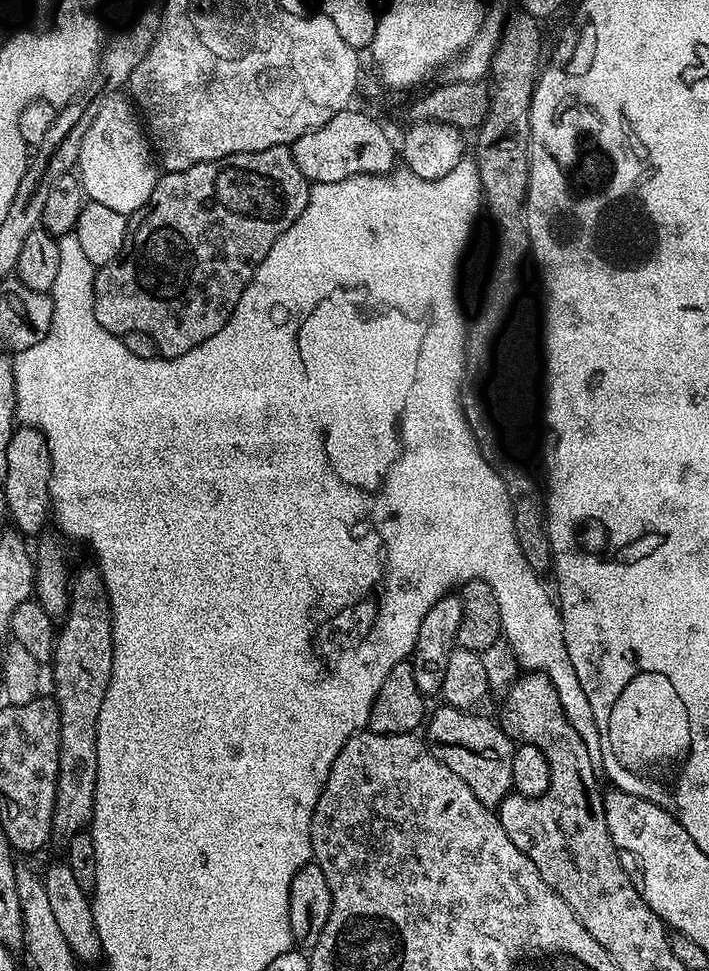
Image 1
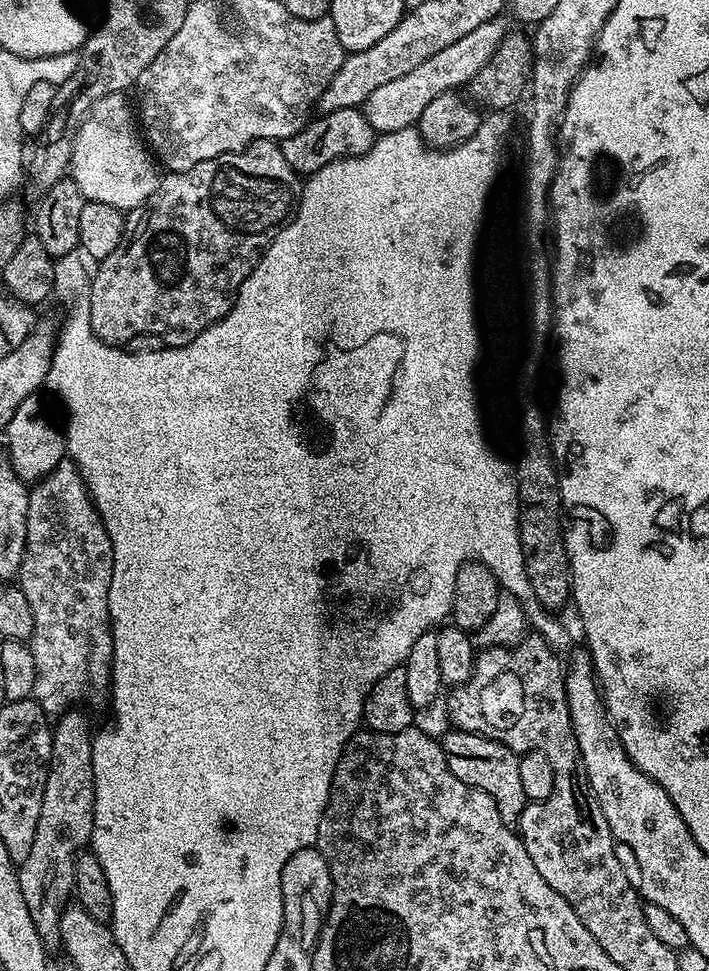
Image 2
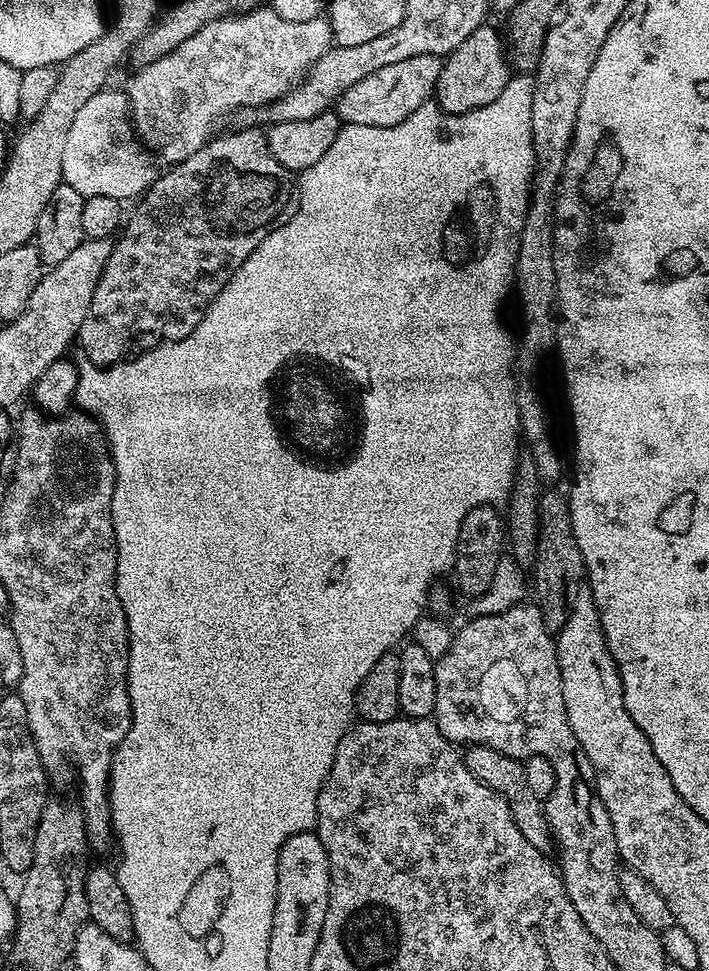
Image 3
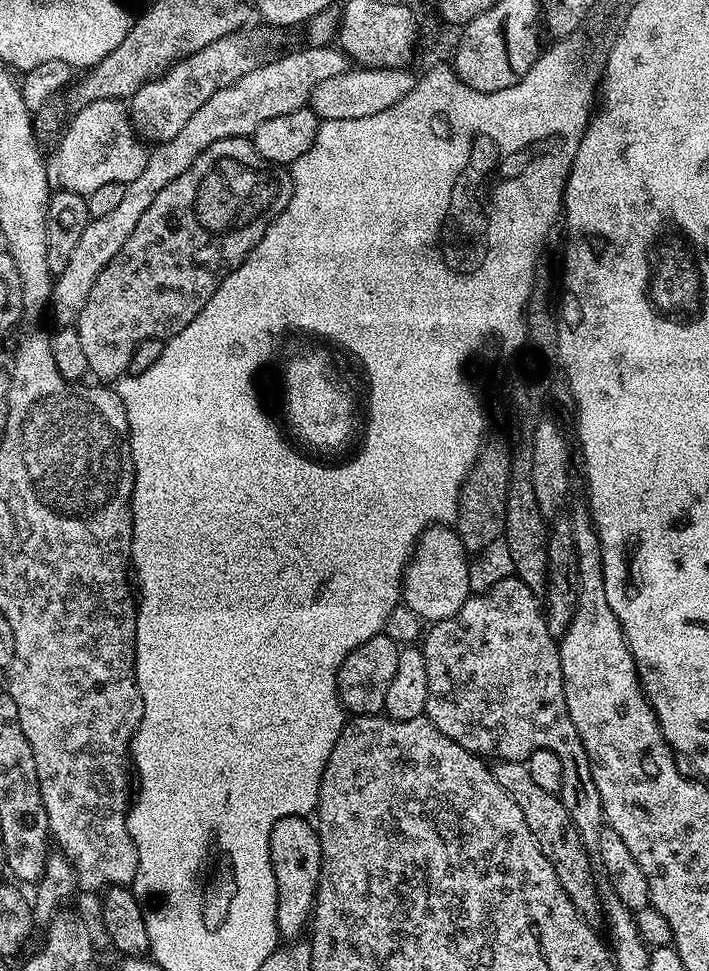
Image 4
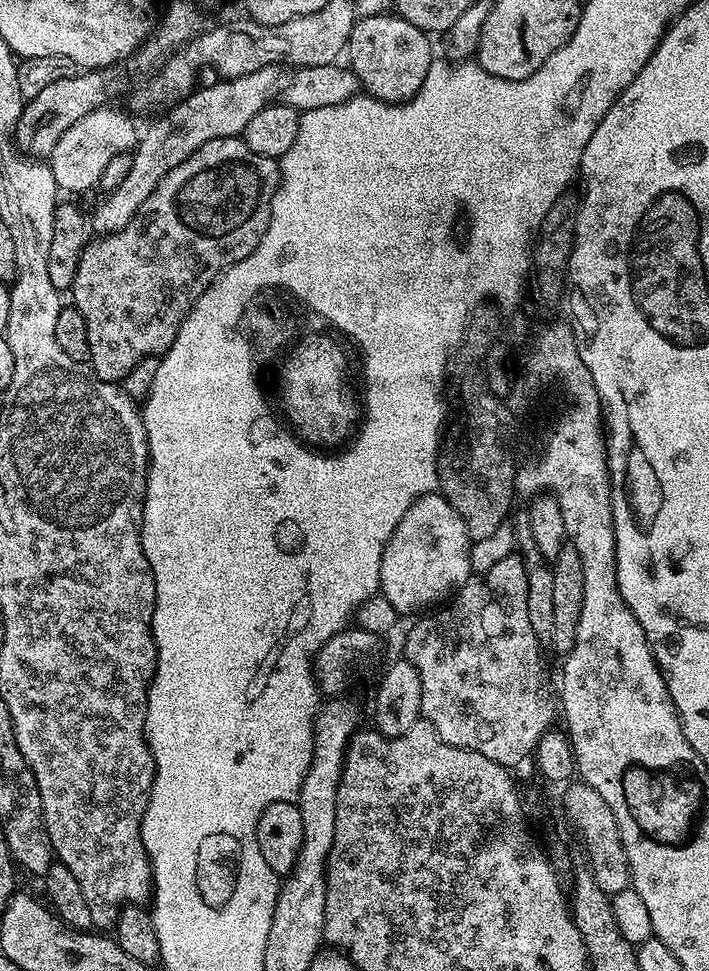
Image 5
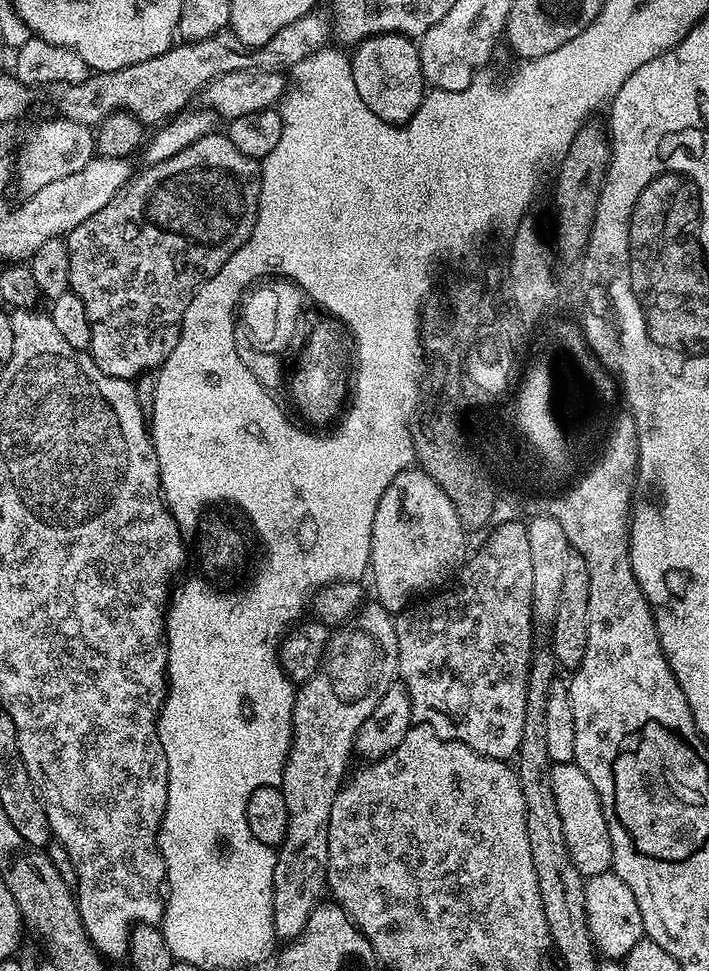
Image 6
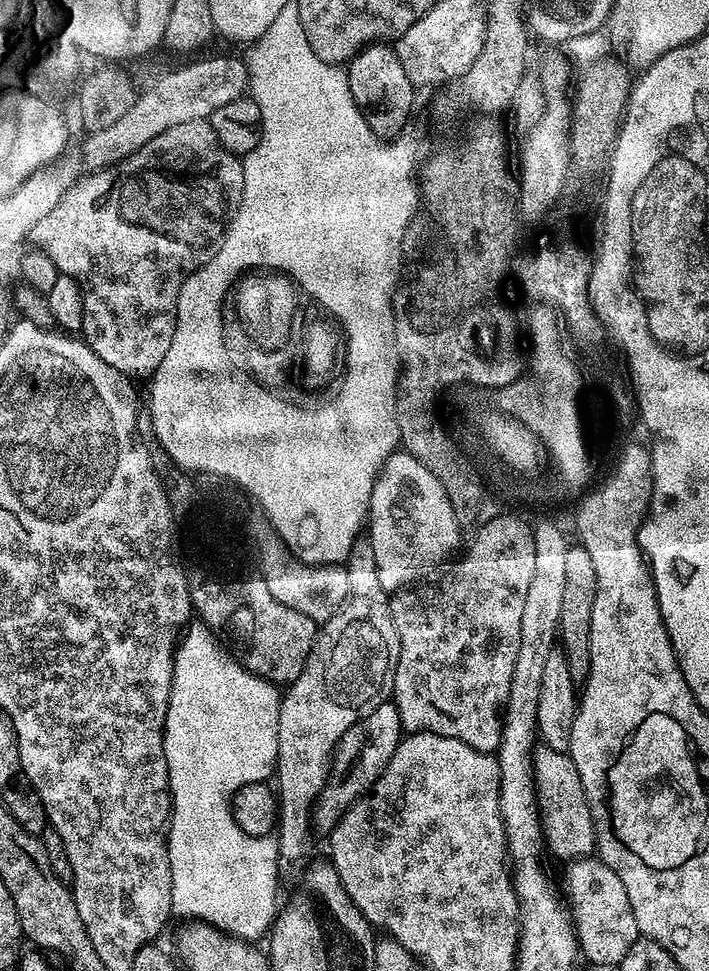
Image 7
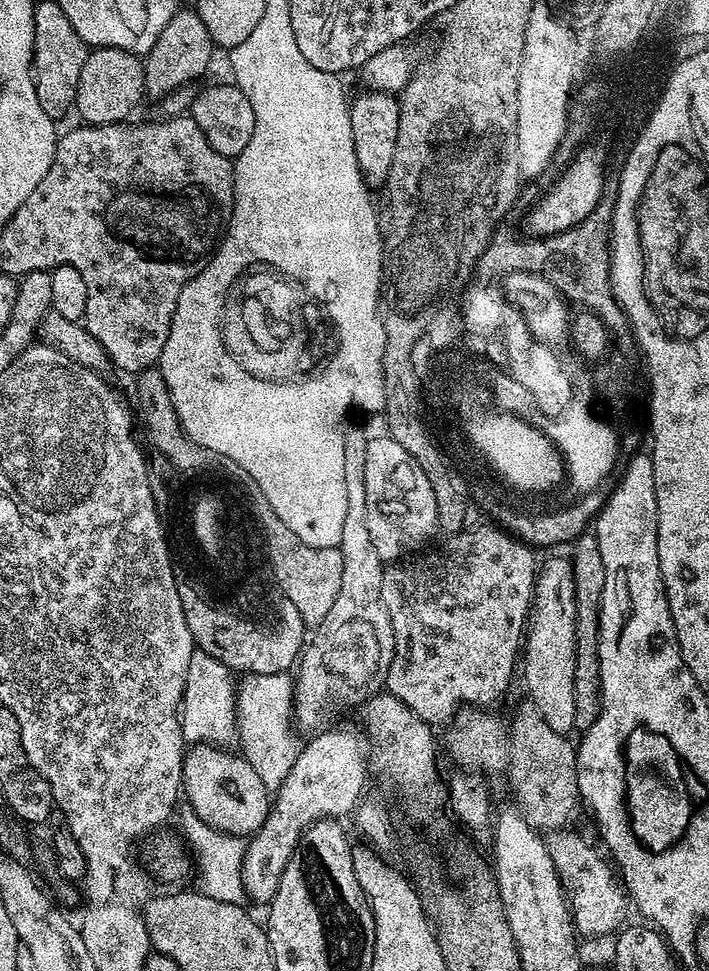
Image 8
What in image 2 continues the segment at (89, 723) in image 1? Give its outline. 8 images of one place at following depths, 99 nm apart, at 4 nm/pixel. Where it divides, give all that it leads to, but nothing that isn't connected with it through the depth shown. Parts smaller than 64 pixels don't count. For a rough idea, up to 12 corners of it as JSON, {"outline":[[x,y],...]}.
{"outline":[[55,717],[22,898],[46,942],[94,826],[94,728]]}

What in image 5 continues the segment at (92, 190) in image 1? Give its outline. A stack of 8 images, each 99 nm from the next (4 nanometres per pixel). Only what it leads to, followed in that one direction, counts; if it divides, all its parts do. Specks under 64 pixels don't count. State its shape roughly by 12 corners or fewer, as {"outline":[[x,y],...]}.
{"outline":[[116,106],[78,118],[54,146],[57,189],[88,192],[138,143]]}

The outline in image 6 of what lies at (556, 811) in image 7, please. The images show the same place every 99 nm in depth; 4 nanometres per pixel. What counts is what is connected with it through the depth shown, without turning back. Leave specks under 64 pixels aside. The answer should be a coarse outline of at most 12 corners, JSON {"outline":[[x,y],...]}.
{"outline":[[575,762],[552,765],[566,850],[585,876],[612,866],[594,782]]}

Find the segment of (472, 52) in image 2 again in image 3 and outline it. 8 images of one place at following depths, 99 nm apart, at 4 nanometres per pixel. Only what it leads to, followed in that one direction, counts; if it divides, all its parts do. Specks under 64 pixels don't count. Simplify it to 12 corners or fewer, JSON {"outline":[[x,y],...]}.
{"outline":[[434,54],[382,66],[334,105],[344,124],[398,126],[433,99]]}

